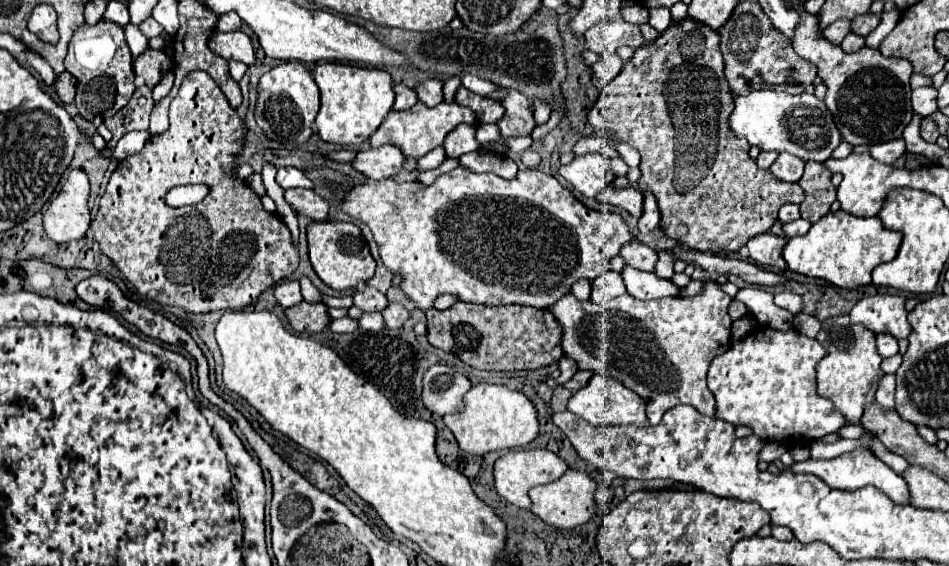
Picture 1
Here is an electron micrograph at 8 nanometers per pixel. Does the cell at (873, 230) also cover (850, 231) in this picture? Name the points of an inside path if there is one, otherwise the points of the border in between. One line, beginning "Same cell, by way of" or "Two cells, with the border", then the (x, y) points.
Same cell, by way of (862, 231)

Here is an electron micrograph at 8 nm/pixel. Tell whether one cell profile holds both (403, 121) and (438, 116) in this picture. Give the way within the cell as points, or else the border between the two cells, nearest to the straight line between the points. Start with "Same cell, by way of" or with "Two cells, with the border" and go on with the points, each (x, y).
Same cell, by way of (421, 120)

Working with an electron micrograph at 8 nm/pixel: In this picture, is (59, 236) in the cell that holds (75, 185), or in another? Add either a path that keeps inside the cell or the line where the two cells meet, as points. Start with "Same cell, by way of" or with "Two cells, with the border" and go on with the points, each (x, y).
Same cell, by way of (67, 211)

